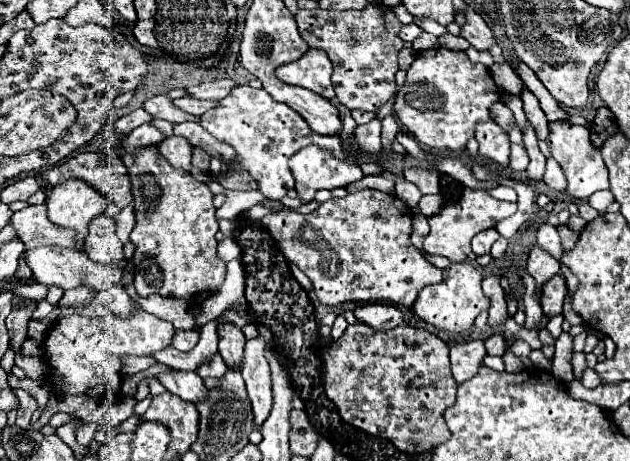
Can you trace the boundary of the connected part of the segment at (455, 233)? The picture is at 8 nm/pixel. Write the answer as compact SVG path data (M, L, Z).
M464 189L460 199L456 203L446 203L438 215L432 215L428 219L430 223L430 233L424 239L424 251L432 255L444 255L452 263L466 261L470 255L470 241L478 231L490 229L502 221L502 218L510 217L517 209L516 203L500 201L488 195L486 191L474 191L474 189Z

